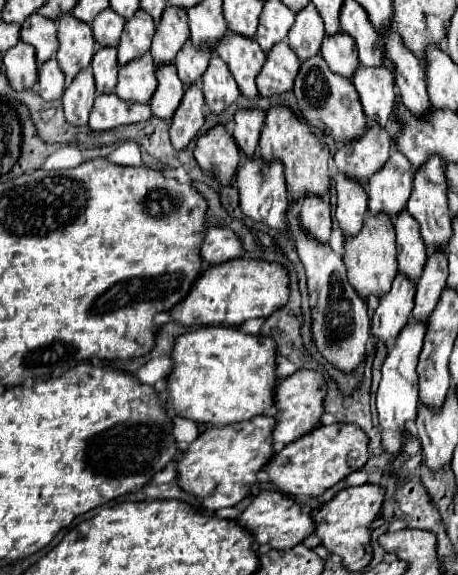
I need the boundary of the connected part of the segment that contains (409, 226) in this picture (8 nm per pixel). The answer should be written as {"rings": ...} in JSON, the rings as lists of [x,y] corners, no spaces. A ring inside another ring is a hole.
{"rings":[[[403,210],[403,214],[393,220],[393,224],[397,232],[399,274],[403,274],[409,282],[417,282],[427,262],[427,248],[419,236],[419,226],[413,222],[407,210]]]}

